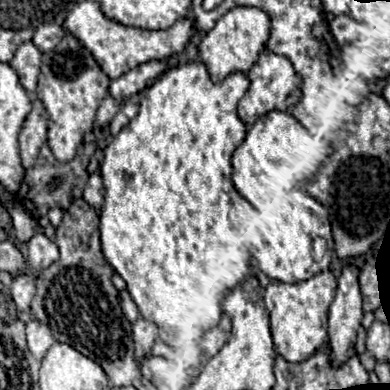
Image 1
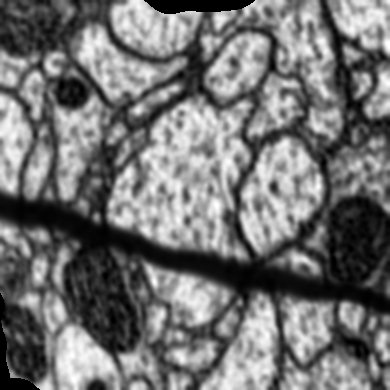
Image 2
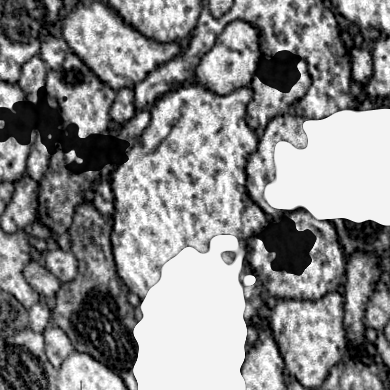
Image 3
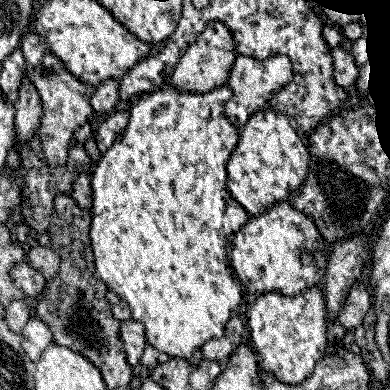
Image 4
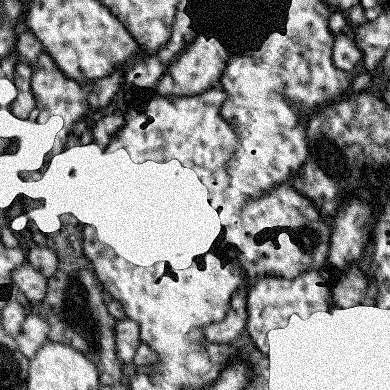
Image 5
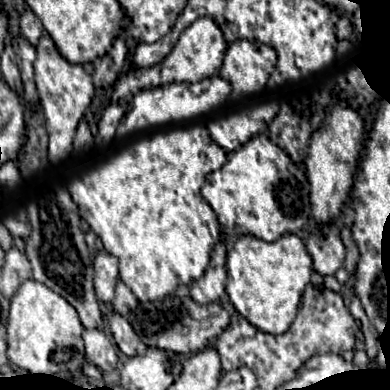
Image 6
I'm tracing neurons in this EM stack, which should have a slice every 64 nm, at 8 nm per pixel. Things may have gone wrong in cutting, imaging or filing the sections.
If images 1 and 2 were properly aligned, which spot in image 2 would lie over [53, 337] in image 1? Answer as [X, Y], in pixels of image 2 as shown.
[67, 315]

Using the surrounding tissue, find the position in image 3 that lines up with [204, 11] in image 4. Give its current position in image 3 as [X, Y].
[224, 14]

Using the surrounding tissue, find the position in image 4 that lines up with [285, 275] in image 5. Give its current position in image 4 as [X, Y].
[286, 291]

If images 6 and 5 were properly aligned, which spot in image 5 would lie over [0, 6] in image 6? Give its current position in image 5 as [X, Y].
[0, 28]

